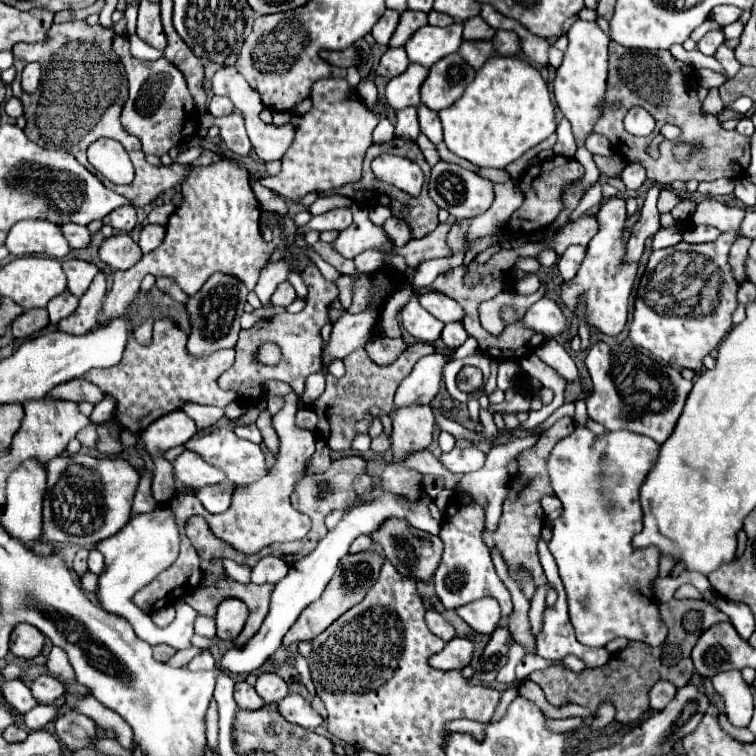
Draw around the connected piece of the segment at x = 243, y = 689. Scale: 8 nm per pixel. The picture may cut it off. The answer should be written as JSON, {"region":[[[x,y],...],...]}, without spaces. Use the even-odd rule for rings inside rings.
{"region":[[[237,682],[233,692],[235,692],[233,696],[235,696],[237,706],[243,708],[243,710],[259,710],[259,708],[263,708],[263,704],[265,704],[265,702],[259,698],[259,694],[255,692],[255,688],[249,686],[247,682]]]}

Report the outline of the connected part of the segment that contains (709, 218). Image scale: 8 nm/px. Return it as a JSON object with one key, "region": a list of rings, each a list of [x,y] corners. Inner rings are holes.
{"region":[[[705,198],[701,204],[697,204],[697,212],[693,214],[691,224],[711,224],[721,232],[727,232],[737,230],[743,216],[745,216],[743,208],[725,206],[713,198]]]}

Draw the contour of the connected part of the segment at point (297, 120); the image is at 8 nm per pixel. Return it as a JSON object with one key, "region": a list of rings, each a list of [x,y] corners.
{"region":[[[331,76],[317,80],[311,88],[311,110],[303,116],[291,112],[273,112],[273,124],[295,126],[295,138],[281,158],[281,172],[273,178],[263,178],[261,184],[289,200],[299,200],[309,192],[327,192],[361,178],[361,164],[365,150],[371,146],[371,132],[383,116],[387,106],[377,100],[373,108],[363,104],[357,90],[351,90],[345,78]]]}

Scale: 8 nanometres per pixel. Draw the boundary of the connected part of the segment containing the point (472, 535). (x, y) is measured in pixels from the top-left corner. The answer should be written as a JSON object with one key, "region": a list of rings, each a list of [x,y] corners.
{"region":[[[455,492],[449,500],[449,506],[445,510],[445,518],[441,524],[439,538],[443,542],[443,556],[441,562],[433,574],[435,592],[441,598],[443,606],[449,610],[455,610],[463,604],[469,604],[473,600],[491,596],[499,602],[501,614],[507,618],[511,614],[511,594],[503,580],[497,576],[489,548],[481,540],[481,532],[485,526],[485,510],[481,504],[473,500],[473,496],[467,496],[463,492]]]}

